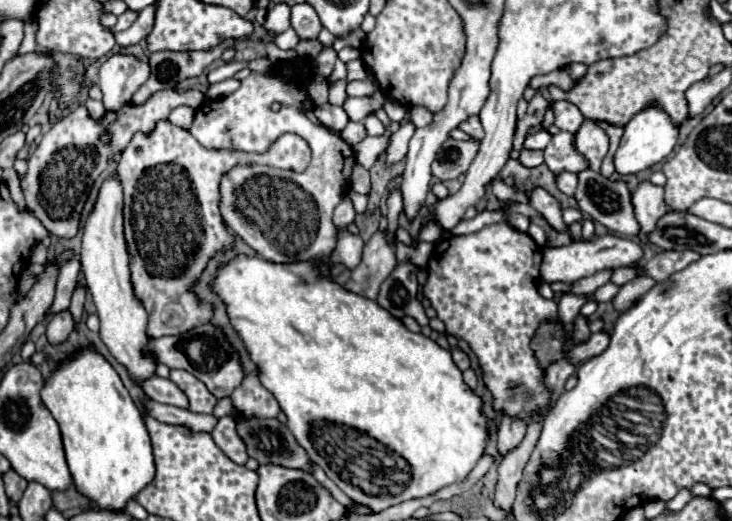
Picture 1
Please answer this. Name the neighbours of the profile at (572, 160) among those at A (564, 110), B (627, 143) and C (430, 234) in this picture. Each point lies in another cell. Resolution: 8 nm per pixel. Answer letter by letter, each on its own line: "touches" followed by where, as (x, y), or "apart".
A: touches (567, 130)
B: apart
C: apart

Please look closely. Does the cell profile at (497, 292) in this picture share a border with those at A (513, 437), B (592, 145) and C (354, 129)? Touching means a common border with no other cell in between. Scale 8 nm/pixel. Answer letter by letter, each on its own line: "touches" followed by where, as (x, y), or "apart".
A: touches (514, 419)
B: apart
C: apart

